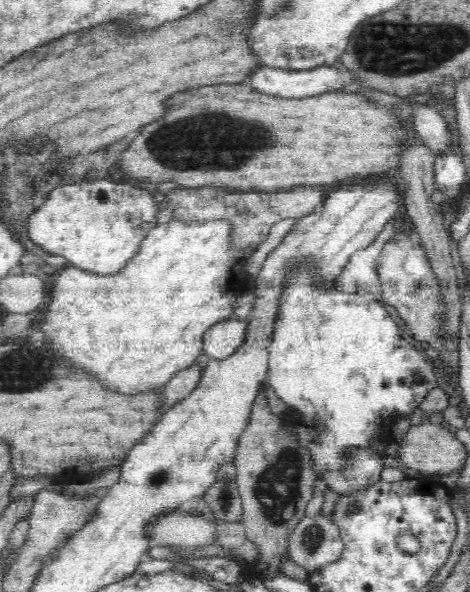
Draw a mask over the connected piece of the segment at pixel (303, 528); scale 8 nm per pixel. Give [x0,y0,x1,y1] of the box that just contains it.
[288,512,344,575]

